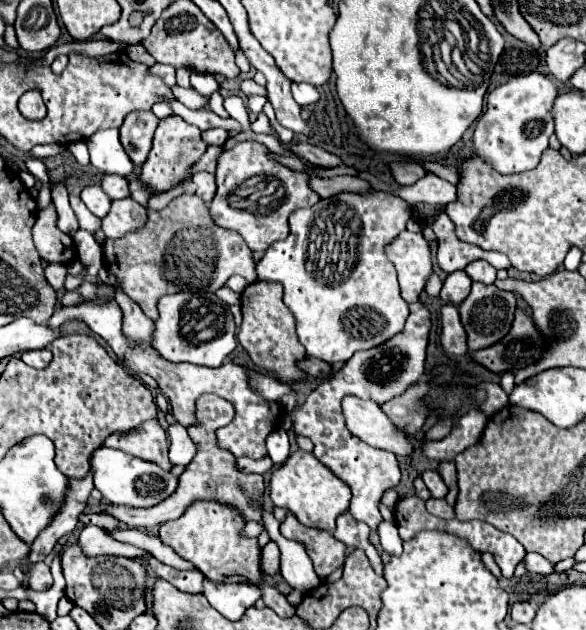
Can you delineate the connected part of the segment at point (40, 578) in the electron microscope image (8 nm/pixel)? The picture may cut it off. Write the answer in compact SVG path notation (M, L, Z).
M22 562L20 568L28 572L30 576L30 588L32 590L48 590L52 586L52 574L50 568L44 562L38 562L38 566L28 566L28 562Z

